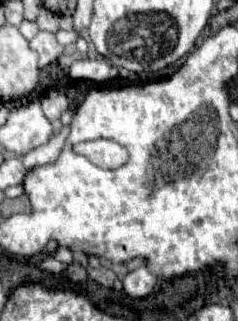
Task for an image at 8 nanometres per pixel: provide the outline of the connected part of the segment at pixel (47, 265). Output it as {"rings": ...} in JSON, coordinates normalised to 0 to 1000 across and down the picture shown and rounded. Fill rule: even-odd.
{"rings":[[[206,794],[197,798],[164,826],[160,832],[176,841],[176,844],[193,844],[202,850],[214,850],[223,857],[244,857],[256,847],[265,847],[265,841],[273,841],[273,835],[282,835],[286,822],[269,822],[248,816],[244,810],[235,810],[223,794]]]}

